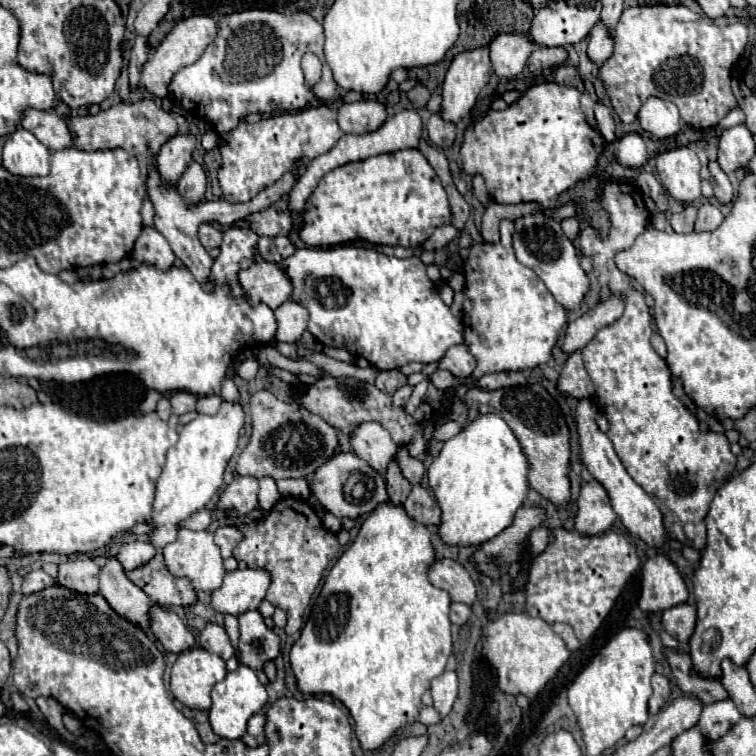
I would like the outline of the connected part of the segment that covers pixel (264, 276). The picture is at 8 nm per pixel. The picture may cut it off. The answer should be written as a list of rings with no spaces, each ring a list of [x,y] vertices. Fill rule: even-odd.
[[[256,262],[238,272],[238,282],[250,304],[266,304],[276,310],[292,294],[292,284],[284,270],[274,262]]]

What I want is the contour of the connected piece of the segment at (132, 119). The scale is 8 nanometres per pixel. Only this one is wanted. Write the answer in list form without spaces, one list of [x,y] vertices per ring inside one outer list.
[[[138,100],[132,104],[110,106],[108,110],[102,110],[96,116],[76,116],[76,118],[68,120],[68,126],[74,132],[74,146],[80,150],[124,148],[126,152],[136,156],[144,180],[148,178],[150,170],[154,168],[154,160],[156,160],[156,154],[160,152],[162,144],[178,134],[174,116],[170,112],[164,112],[152,100]]]

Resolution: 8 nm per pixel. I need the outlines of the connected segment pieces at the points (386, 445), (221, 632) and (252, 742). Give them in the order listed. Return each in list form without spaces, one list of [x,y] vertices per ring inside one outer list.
[[[378,422],[358,424],[350,436],[350,444],[356,456],[366,460],[380,474],[386,472],[388,462],[396,456],[398,446],[390,438],[390,432]]]
[[[208,624],[208,626],[200,632],[198,642],[200,642],[200,646],[202,646],[204,650],[218,654],[222,660],[228,660],[228,658],[234,656],[234,648],[232,648],[232,644],[230,644],[230,638],[228,638],[226,630],[224,630],[222,626],[218,626],[218,624]]]
[[[258,712],[248,720],[248,730],[242,736],[242,742],[246,746],[260,746],[266,742],[266,734],[264,734],[264,726],[266,726],[266,712]]]

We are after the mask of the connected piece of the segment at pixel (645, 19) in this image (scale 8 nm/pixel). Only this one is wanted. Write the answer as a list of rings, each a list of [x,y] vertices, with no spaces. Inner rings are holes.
[[[658,4],[658,6],[636,6],[636,8],[626,8],[624,12],[622,12],[622,18],[620,18],[620,22],[618,22],[618,28],[616,28],[616,42],[614,42],[614,54],[606,60],[606,64],[600,68],[600,78],[602,78],[602,82],[606,84],[606,90],[608,90],[608,96],[610,96],[610,102],[612,102],[612,108],[616,110],[616,114],[620,116],[620,120],[622,122],[626,122],[626,124],[632,124],[634,120],[636,120],[636,114],[638,114],[638,110],[640,110],[640,106],[650,98],[650,96],[656,96],[656,98],[664,98],[664,100],[670,100],[670,102],[674,102],[678,108],[680,108],[680,114],[682,114],[682,120],[686,122],[686,124],[690,124],[690,126],[694,126],[694,128],[712,128],[712,126],[716,126],[734,106],[736,106],[736,98],[734,98],[734,94],[732,94],[732,90],[730,90],[730,70],[732,70],[732,66],[738,62],[738,58],[744,54],[744,50],[746,50],[746,44],[748,44],[748,30],[746,30],[746,24],[742,24],[742,22],[736,22],[732,24],[728,24],[727,26],[722,26],[720,28],[720,18],[719,23],[716,20],[709,19],[708,17],[700,18],[697,13],[693,12],[686,6],[664,6],[664,4]]]

